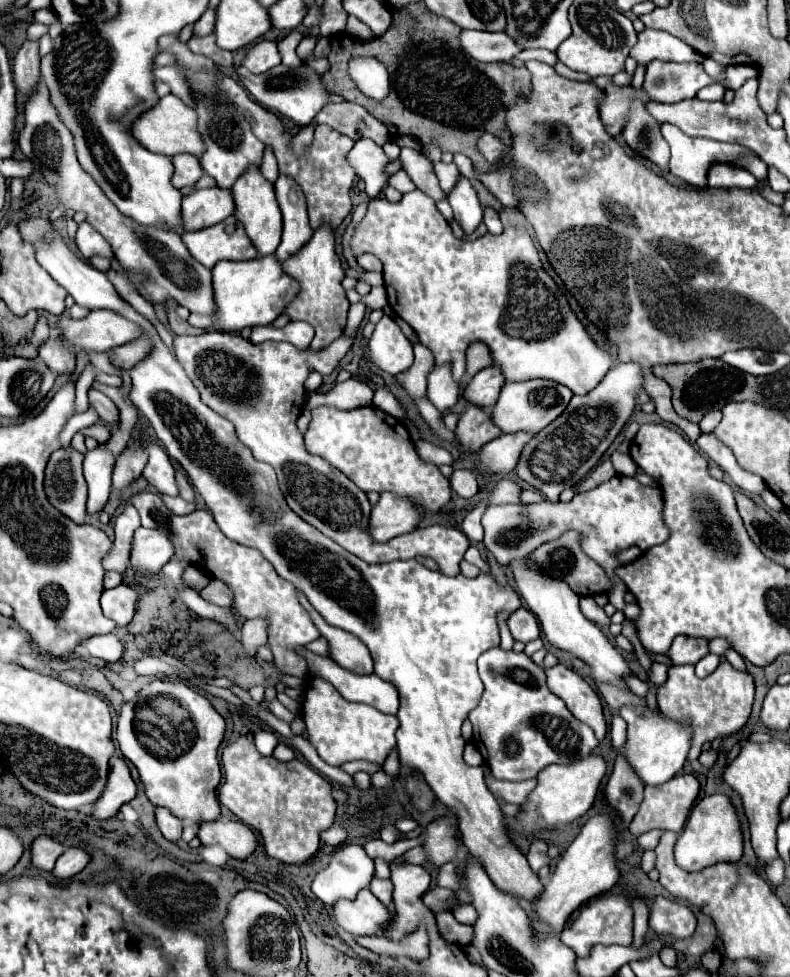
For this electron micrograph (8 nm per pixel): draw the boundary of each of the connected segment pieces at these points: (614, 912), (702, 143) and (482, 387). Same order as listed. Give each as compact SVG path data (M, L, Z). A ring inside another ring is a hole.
M612 894L612 896L600 896L586 904L576 920L572 920L564 930L562 930L562 942L570 946L576 956L586 956L588 950L594 944L632 944L632 908L628 904L626 896Z
M662 124L662 136L670 144L672 158L670 158L670 174L678 176L682 182L688 182L698 188L706 188L706 174L712 164L730 164L736 166L736 162L744 154L752 154L748 148L740 144L726 144L726 142L716 142L716 140L704 140L704 138L690 138L680 128L672 124Z
M488 366L484 370L480 370L470 382L468 386L464 388L462 396L466 402L470 404L476 404L476 406L482 406L482 408L490 408L496 398L498 398L498 392L504 384L504 376L502 372L494 366Z

